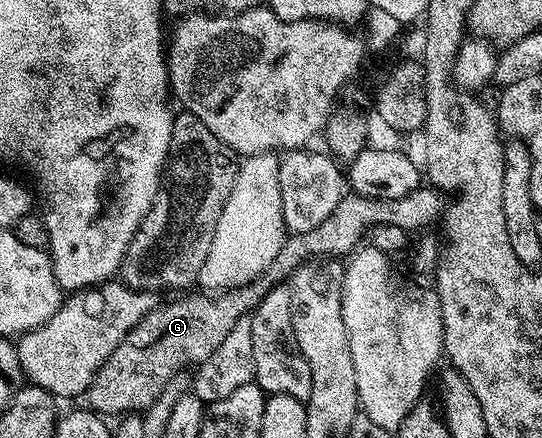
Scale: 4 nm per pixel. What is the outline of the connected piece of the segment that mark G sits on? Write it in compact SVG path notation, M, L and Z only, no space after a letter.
M422 185L406 197L393 199L367 199L365 195L345 194L329 219L317 228L300 235L289 234L282 249L278 249L278 257L274 257L263 276L253 283L217 295L184 293L173 298L176 299L173 303L161 302L146 317L142 317L142 321L138 321L138 325L134 325L134 329L130 329L130 333L120 342L118 349L110 353L102 369L98 369L86 392L87 406L101 417L143 413L175 375L181 374L182 369L188 369L184 367L191 368L204 363L206 357L210 357L210 353L222 345L226 333L230 333L230 329L234 329L240 319L251 316L269 289L277 283L291 280L292 274L303 263L321 257L351 256L376 226L392 226L408 233L420 231L431 223L439 224L445 206L445 196L431 185Z

